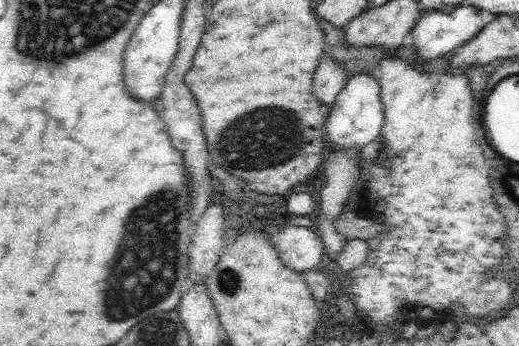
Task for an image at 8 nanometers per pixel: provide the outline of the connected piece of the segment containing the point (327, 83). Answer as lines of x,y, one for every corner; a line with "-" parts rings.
331,58
328,62
320,62
314,76
314,96
322,104
331,107
337,94
346,86
348,78
349,74
339,62
332,61

